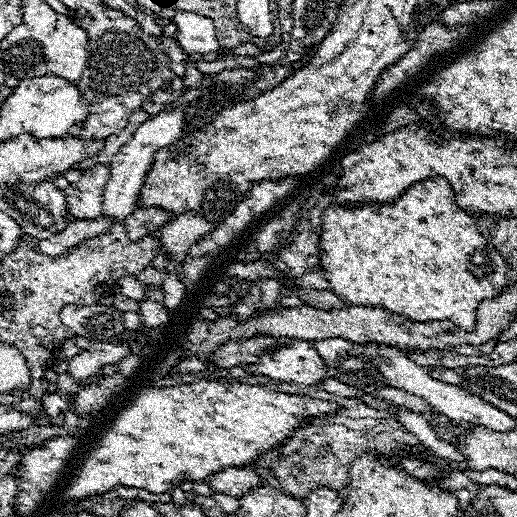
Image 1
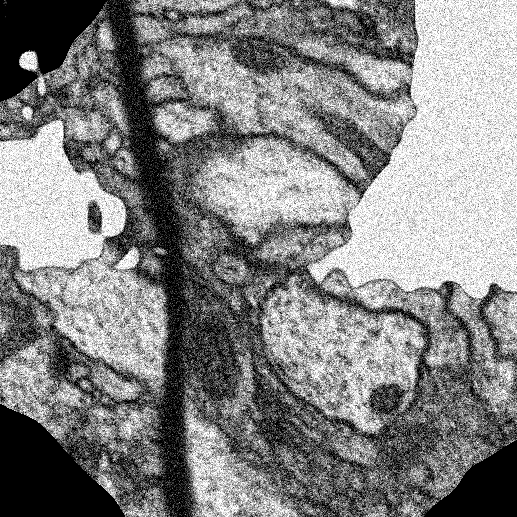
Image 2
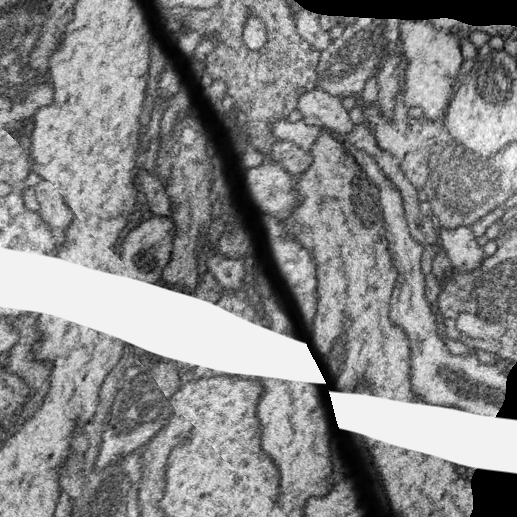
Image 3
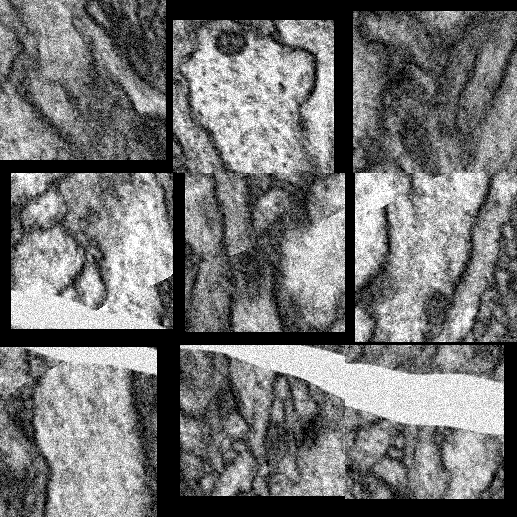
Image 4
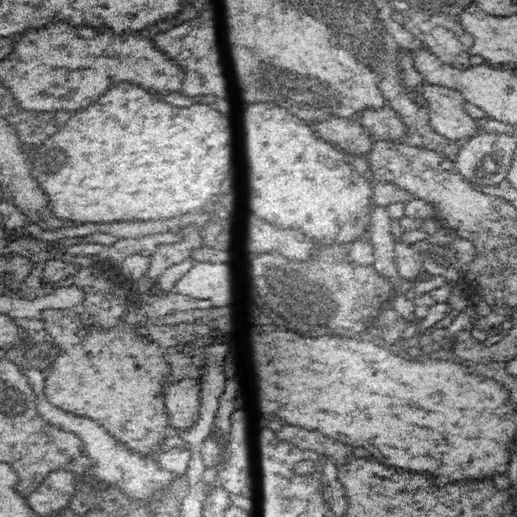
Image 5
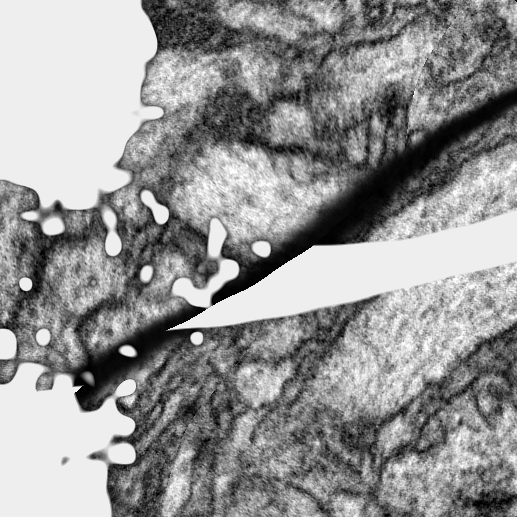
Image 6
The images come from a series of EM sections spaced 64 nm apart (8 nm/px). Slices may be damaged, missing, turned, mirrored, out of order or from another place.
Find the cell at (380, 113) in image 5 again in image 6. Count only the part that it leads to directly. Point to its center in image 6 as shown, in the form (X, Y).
(294, 77)

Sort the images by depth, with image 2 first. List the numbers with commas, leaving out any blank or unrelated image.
2, 3, 4, 1, 6, 5

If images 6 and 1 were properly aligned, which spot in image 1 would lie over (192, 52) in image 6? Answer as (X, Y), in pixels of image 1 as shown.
(215, 130)

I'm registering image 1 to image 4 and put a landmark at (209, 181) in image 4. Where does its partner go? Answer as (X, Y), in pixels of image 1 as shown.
(300, 347)

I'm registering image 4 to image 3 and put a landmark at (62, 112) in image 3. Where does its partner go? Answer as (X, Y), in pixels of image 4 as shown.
(61, 447)

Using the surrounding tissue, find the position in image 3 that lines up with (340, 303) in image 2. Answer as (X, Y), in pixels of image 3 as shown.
(252, 426)

